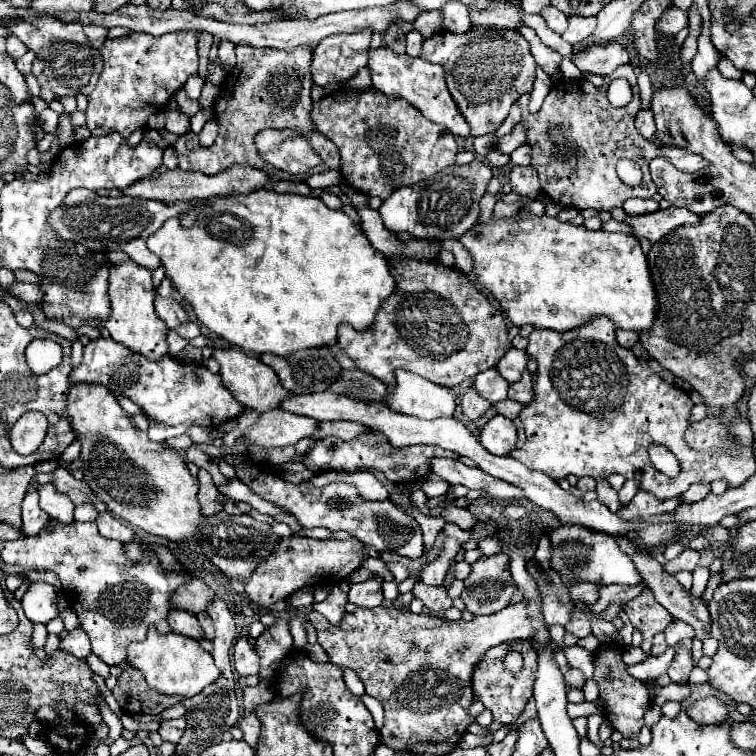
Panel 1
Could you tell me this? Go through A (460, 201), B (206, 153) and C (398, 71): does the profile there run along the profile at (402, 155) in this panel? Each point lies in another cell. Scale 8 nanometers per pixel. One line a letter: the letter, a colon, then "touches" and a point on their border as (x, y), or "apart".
A: touches (419, 181)
B: touches (325, 136)
C: touches (416, 108)

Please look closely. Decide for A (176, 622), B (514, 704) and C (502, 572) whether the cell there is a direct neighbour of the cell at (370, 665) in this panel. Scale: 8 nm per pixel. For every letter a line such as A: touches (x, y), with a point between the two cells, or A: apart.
A: apart
B: touches (476, 665)
C: touches (493, 612)

